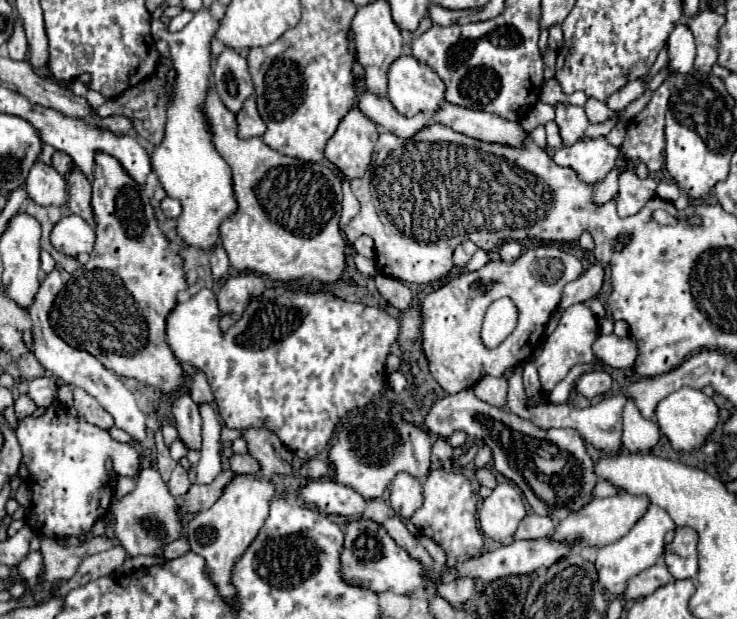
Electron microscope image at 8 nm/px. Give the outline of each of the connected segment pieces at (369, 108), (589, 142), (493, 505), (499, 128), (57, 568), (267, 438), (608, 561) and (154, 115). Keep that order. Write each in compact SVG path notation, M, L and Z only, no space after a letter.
M368 88L358 92L358 108L376 124L386 128L388 132L400 136L400 138L412 138L412 134L420 132L428 120L426 114L414 114L412 118L402 116L388 98L380 98L372 94Z
M582 138L572 146L562 146L552 152L552 160L558 166L568 166L578 172L584 182L602 182L604 176L616 164L620 150L600 138Z
M502 482L492 490L478 512L478 522L484 536L498 542L512 542L512 536L526 516L522 490L512 482Z
M450 102L440 104L440 110L432 114L432 120L436 124L444 124L460 134L478 138L482 142L500 142L500 144L520 146L526 136L524 128L518 122L510 122L488 112L468 110Z
M98 536L98 538L90 538L84 544L62 546L56 538L43 537L40 551L44 557L44 580L46 582L70 580L76 574L80 562L86 556L92 556L92 554L102 552L102 550L108 550L108 548L112 548L116 544L118 544L118 538L110 540L106 536Z
M244 428L242 438L248 444L248 454L258 460L266 478L272 478L274 474L292 474L292 466L282 462L276 452L276 434L272 434L272 430Z
M650 504L648 510L642 514L642 518L632 526L632 530L628 534L624 534L620 540L602 546L598 550L598 558L596 558L596 570L598 570L598 582L614 596L622 596L628 578L636 576L638 572L654 566L660 556L664 554L664 538L670 530L676 530L674 520L670 518L670 514L660 508Z
M154 74L148 80L140 82L138 86L122 92L118 98L104 102L100 108L94 108L94 114L98 118L126 116L140 138L146 138L152 144L160 144L164 138L164 126L166 126L166 78L160 78Z

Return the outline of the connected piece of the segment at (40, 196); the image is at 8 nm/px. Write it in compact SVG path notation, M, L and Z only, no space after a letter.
M38 160L28 176L26 192L40 206L64 206L68 202L66 178Z

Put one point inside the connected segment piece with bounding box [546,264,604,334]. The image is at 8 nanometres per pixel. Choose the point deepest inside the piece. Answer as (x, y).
(588, 285)

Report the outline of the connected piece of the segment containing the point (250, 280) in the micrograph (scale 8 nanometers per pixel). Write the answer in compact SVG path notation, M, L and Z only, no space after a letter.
M242 272L230 276L218 292L218 306L222 312L220 330L224 332L234 326L240 320L240 314L244 314L244 306L248 306L254 296L260 296L264 288L264 280L258 274Z

